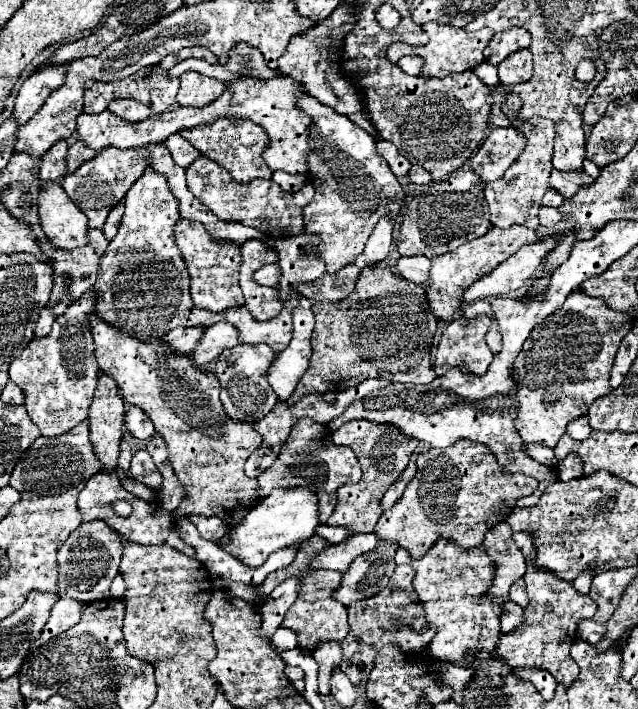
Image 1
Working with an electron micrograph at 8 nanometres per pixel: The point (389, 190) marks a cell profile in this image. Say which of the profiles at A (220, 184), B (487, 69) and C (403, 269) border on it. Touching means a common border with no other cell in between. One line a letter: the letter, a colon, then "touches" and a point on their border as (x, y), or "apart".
A: touches (307, 202)
B: apart
C: apart

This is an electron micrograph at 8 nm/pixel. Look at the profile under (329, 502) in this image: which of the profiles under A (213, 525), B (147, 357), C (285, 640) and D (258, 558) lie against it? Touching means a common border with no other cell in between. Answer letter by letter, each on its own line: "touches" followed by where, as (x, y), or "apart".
A: apart
B: touches (257, 489)
C: apart
D: touches (292, 489)

